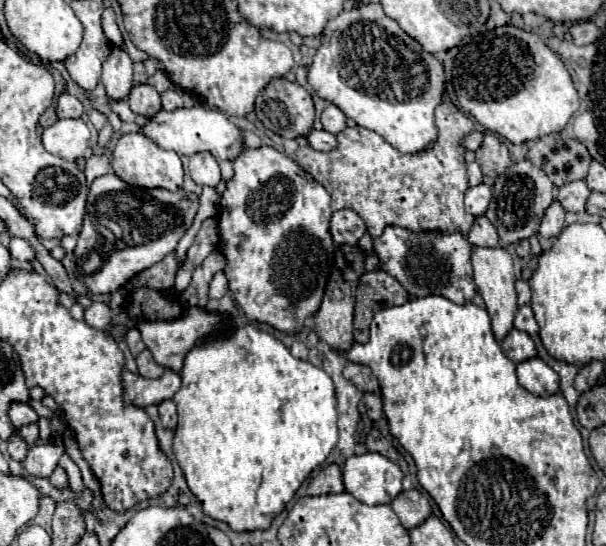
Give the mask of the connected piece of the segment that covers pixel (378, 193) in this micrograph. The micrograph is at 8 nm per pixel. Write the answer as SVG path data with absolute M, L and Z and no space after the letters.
M446 98L436 110L436 124L440 130L436 144L420 154L402 154L396 148L392 148L380 134L354 126L338 134L336 150L318 152L306 146L298 148L294 158L298 158L300 168L308 172L318 184L322 184L326 192L332 196L332 210L352 208L366 222L366 228L372 234L372 238L378 238L382 230L390 224L408 228L412 232L442 232L442 234L460 232L462 236L466 236L468 230L472 228L474 216L466 214L464 210L464 194L468 190L468 178L466 178L464 148L460 146L460 140L462 136L472 132L472 120Z

